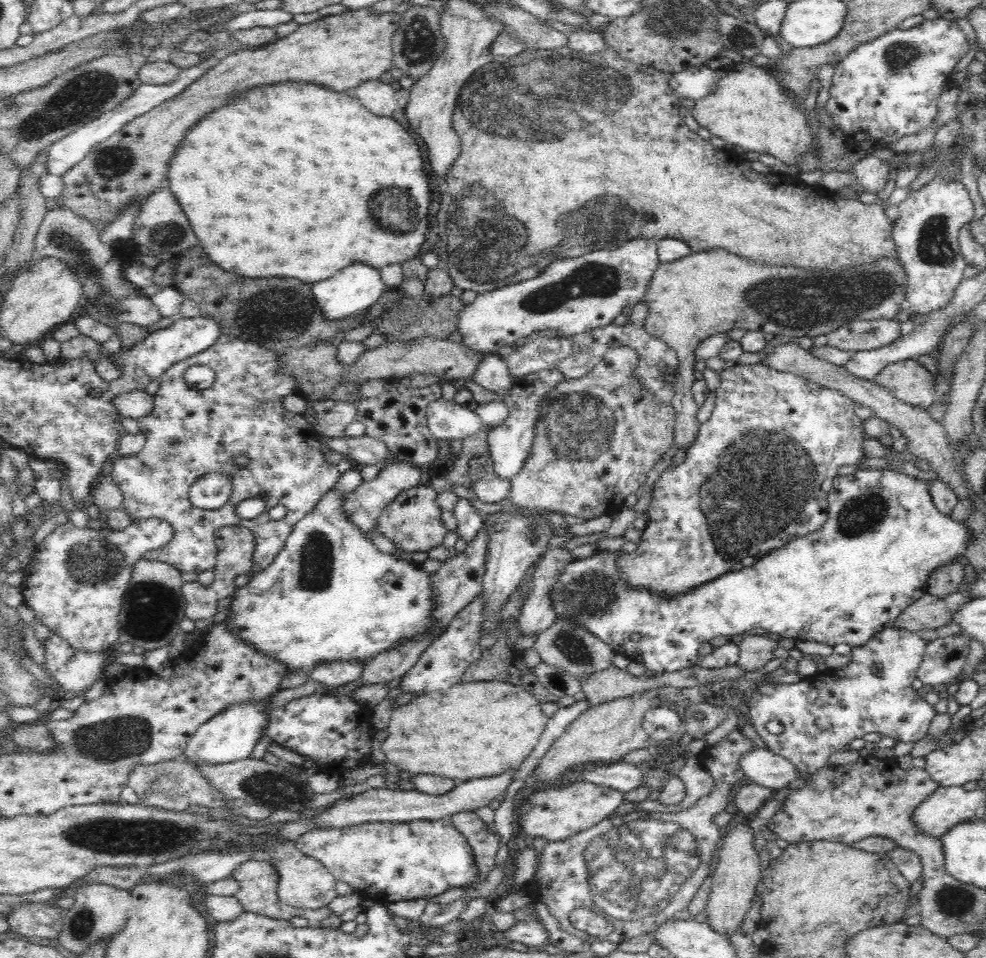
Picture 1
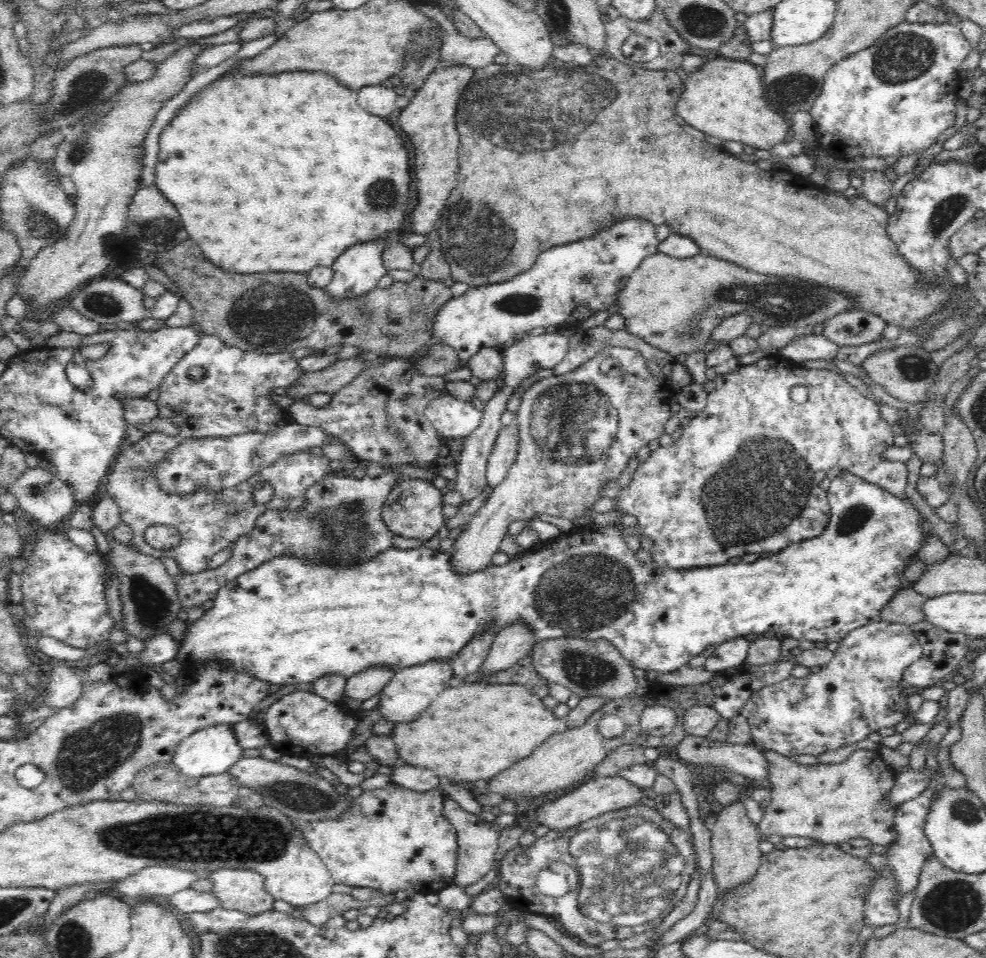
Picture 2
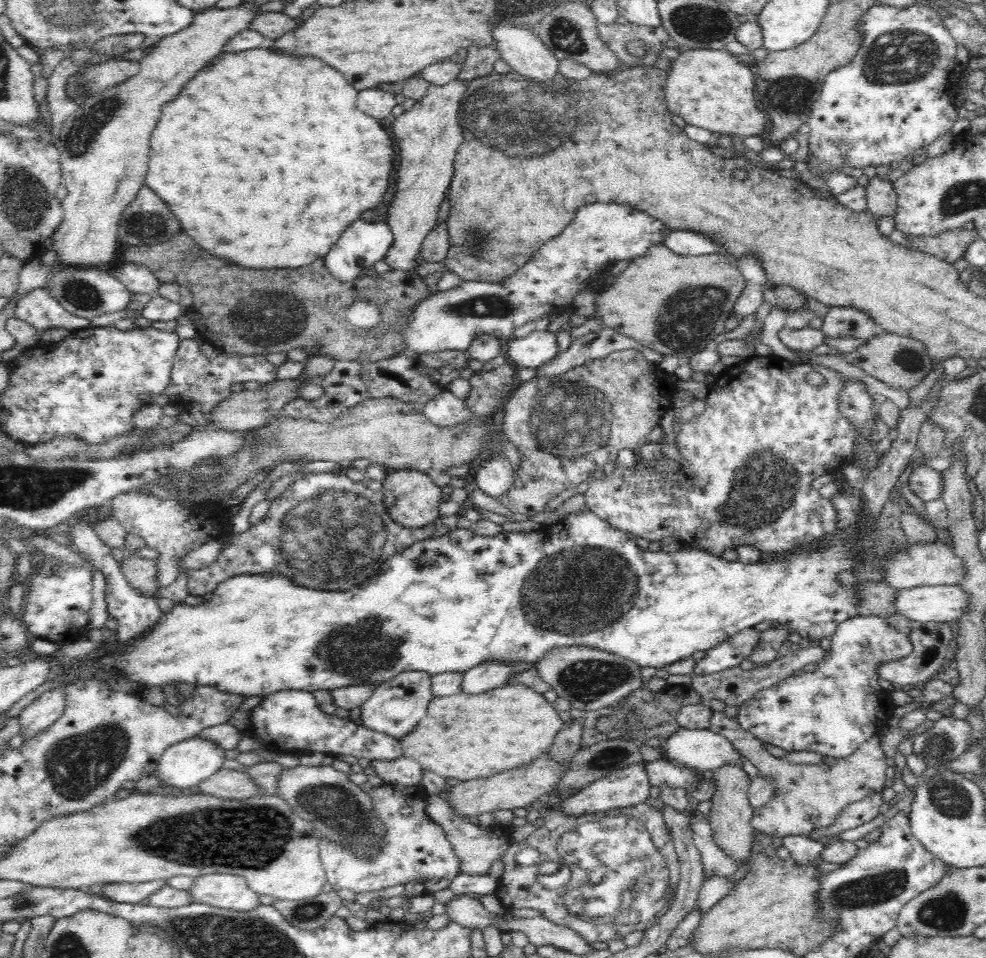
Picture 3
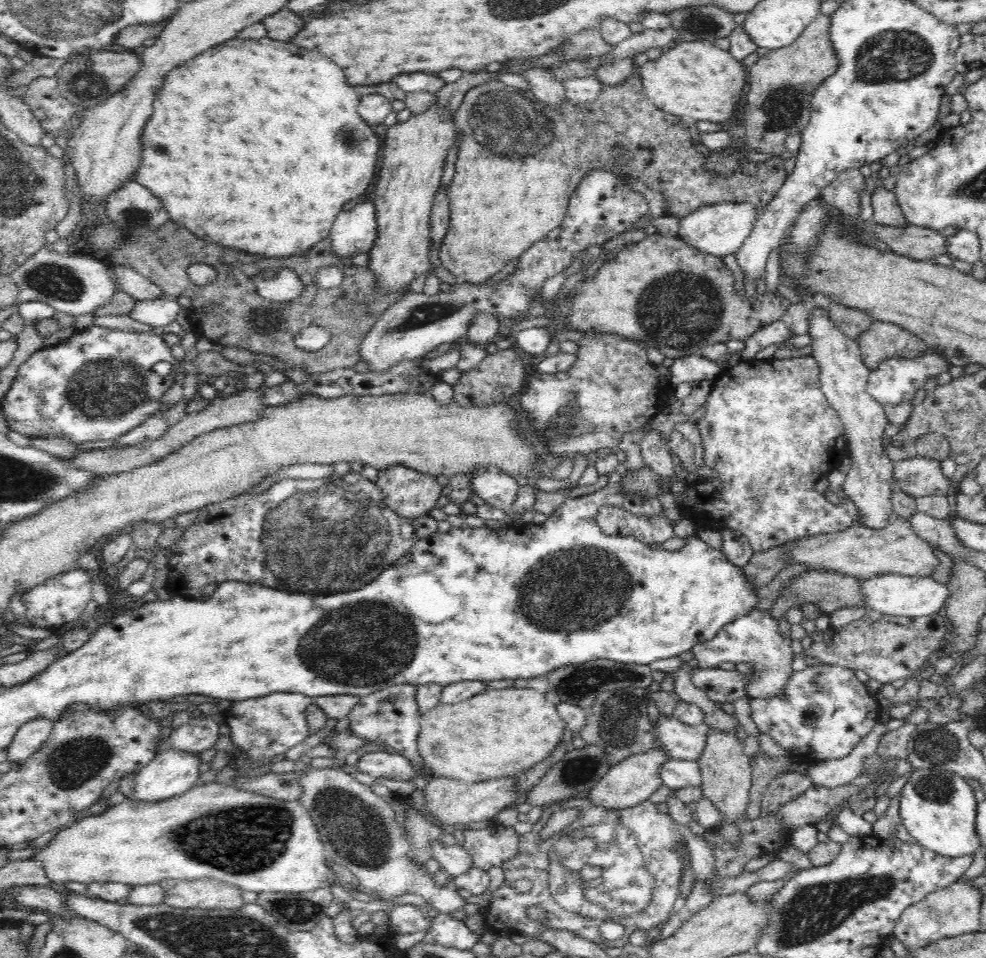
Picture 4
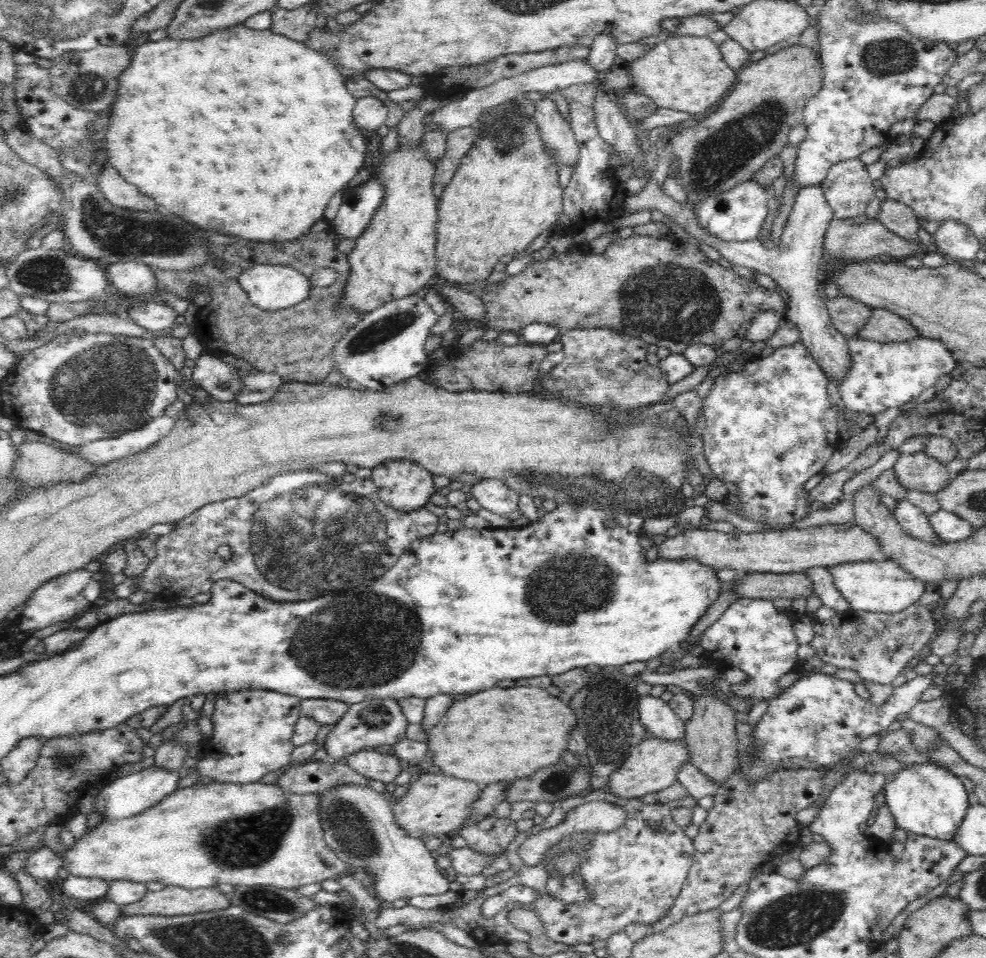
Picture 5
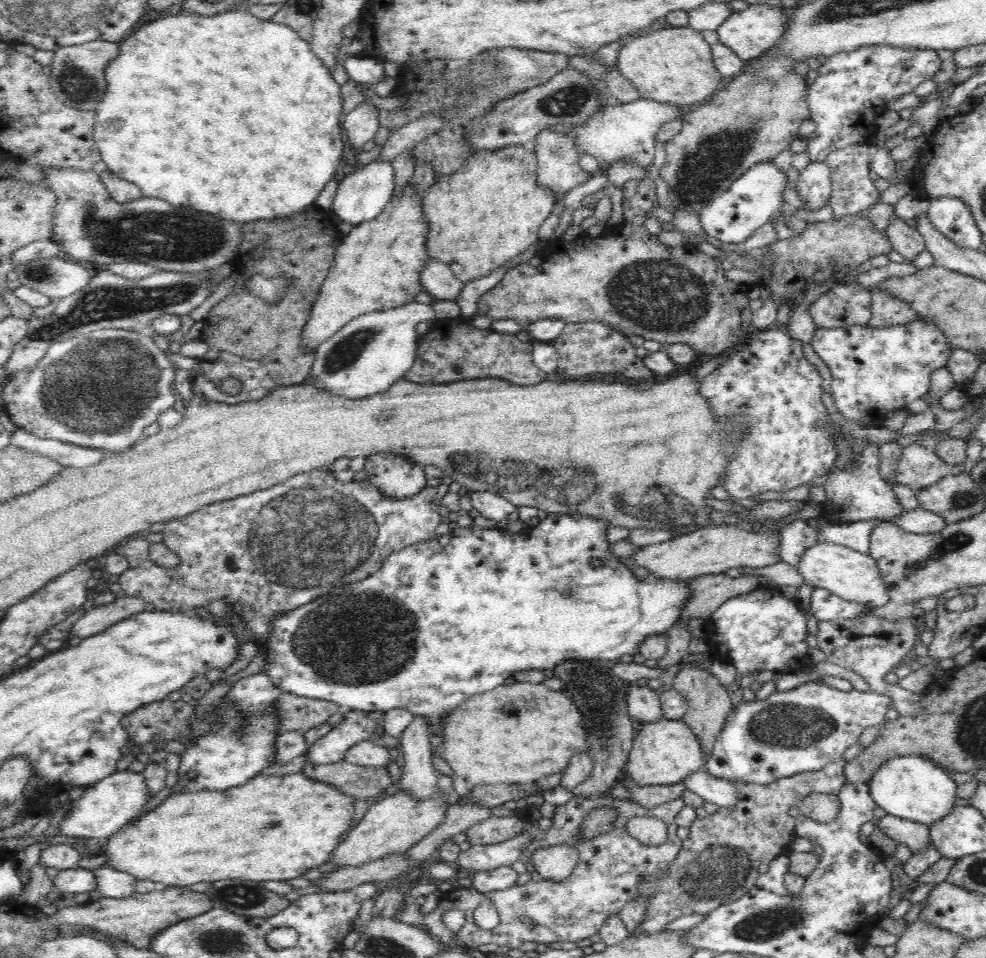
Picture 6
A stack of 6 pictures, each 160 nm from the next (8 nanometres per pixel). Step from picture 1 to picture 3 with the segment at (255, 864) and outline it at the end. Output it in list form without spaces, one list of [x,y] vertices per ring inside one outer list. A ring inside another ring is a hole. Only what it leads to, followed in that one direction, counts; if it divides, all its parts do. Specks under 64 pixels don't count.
[[[205,874],[194,879],[188,890],[192,903],[208,904],[238,912],[254,910],[261,905],[243,876],[235,874]]]

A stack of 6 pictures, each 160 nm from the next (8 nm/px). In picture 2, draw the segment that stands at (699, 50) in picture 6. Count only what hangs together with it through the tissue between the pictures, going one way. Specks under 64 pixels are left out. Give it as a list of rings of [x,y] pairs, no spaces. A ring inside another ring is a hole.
[[[720,55],[706,57],[705,63],[696,72],[690,72],[684,80],[684,91],[677,98],[675,112],[685,120],[685,124],[690,124],[706,135],[715,136],[722,141],[741,142],[746,150],[770,151],[775,144],[790,139],[790,122],[788,117],[776,112],[765,100],[761,71],[760,67],[753,65],[749,60],[736,61]]]

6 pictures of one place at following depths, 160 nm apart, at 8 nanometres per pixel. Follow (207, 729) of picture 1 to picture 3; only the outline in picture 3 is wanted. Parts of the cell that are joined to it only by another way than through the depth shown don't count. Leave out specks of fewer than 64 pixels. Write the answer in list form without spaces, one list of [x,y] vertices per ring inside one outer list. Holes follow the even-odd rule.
[[[194,736],[177,742],[169,746],[164,754],[161,754],[157,767],[153,770],[155,777],[165,784],[165,786],[173,786],[174,788],[188,788],[197,786],[200,782],[204,782],[206,778],[212,776],[222,768],[224,762],[224,748],[219,744],[214,744],[205,738]]]

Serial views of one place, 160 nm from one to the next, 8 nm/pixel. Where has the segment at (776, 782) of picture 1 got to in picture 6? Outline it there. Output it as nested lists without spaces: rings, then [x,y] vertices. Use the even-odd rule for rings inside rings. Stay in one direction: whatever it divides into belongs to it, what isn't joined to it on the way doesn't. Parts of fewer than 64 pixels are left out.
[[[635,682],[629,683],[627,712],[635,723],[651,723],[665,718],[660,698],[654,689],[648,685],[637,686]]]

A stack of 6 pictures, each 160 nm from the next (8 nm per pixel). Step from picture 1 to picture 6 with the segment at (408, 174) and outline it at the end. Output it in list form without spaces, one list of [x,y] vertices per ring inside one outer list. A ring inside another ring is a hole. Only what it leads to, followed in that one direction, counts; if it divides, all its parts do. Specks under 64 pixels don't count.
[[[236,10],[236,12],[220,12],[216,16],[199,16],[192,12],[180,12],[179,14],[168,14],[168,16],[162,16],[158,20],[152,20],[148,24],[141,25],[136,31],[130,32],[119,42],[119,53],[115,59],[112,59],[108,63],[106,68],[106,88],[105,96],[95,108],[95,119],[93,128],[93,140],[96,143],[97,149],[101,154],[101,159],[107,164],[108,170],[112,171],[118,178],[126,180],[136,185],[143,194],[144,197],[156,197],[166,202],[170,202],[177,207],[186,206],[186,208],[198,210],[198,212],[208,212],[208,214],[214,214],[218,218],[226,218],[226,220],[234,220],[234,222],[252,222],[252,220],[270,220],[270,218],[292,218],[296,214],[302,214],[302,210],[310,205],[314,205],[314,200],[320,194],[320,191],[324,188],[329,180],[332,180],[334,173],[336,172],[339,162],[342,158],[342,152],[344,152],[344,138],[342,137],[342,130],[340,129],[340,123],[342,126],[342,118],[347,109],[342,106],[342,97],[340,96],[341,86],[339,86],[330,74],[330,71],[322,64],[322,61],[310,50],[308,41],[305,41],[292,27],[286,24],[277,24],[271,20],[261,20],[256,16],[253,16],[248,10]]]

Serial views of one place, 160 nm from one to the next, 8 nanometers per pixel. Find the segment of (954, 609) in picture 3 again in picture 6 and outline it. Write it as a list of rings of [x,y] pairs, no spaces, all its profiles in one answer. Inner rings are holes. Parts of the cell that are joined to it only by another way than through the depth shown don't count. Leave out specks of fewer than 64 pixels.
[[[816,541],[804,552],[802,562],[795,568],[804,577],[805,582],[850,602],[862,603],[866,608],[884,606],[890,600],[876,560],[870,554],[861,554],[849,546]]]

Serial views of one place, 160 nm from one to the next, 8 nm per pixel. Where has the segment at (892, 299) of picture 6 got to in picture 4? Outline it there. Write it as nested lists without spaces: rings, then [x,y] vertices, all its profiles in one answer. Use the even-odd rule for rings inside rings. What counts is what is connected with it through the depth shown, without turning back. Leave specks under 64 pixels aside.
[[[874,320],[858,338],[861,357],[868,368],[890,357],[917,357],[927,348],[925,342],[904,327]]]

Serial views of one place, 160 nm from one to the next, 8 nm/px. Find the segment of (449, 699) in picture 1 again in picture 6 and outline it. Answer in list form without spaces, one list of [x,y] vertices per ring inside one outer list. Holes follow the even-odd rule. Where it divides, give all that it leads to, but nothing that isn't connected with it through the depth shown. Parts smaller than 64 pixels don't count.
[[[516,681],[510,686],[498,686],[494,690],[473,695],[446,716],[442,730],[441,756],[454,773],[470,780],[474,785],[531,784],[539,778],[562,772],[576,752],[587,752],[586,738],[589,737],[588,731],[582,726],[582,712],[562,692],[563,690],[546,690],[543,683]]]

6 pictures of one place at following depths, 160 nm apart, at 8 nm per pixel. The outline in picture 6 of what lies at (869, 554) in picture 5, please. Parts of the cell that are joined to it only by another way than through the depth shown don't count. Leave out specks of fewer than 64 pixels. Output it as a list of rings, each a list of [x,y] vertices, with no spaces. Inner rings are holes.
[[[712,525],[672,537],[666,542],[643,546],[629,558],[620,558],[624,564],[634,560],[636,568],[650,571],[651,577],[666,580],[687,580],[707,574],[720,574],[731,568],[760,569],[782,562],[779,534],[756,534],[732,525]]]

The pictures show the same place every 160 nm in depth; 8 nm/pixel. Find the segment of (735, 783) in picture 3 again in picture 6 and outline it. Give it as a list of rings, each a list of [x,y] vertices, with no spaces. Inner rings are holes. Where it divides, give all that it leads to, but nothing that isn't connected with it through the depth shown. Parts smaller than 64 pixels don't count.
[[[680,661],[679,664],[680,671],[676,674],[676,677],[671,678],[672,688],[680,692],[680,695],[684,696],[687,701],[689,708],[682,719],[690,726],[696,737],[700,739],[700,745],[702,745],[702,751],[704,751],[705,764],[712,754],[716,737],[721,733],[725,718],[733,709],[732,700],[728,696],[729,692],[726,691],[725,687],[720,684],[720,680],[709,669],[704,669],[702,666],[694,666],[694,662],[686,663]]]

